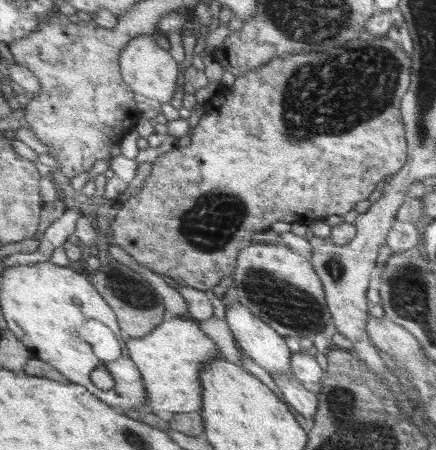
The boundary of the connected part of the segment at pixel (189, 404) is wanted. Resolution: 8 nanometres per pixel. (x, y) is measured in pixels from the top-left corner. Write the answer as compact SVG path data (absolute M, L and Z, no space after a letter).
M170 316L152 333L142 338L126 338L125 345L129 350L130 359L136 364L145 380L146 402L145 409L154 414L164 412L184 413L200 411L204 402L205 388L200 383L202 366L208 362L216 362L221 356L216 343L204 334L198 326L198 321L180 319Z

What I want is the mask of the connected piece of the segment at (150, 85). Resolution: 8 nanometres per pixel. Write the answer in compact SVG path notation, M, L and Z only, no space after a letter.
M142 34L130 40L120 52L120 67L124 81L134 89L135 93L157 100L161 104L168 103L168 100L172 98L180 70L174 58L154 42L152 34L146 34L146 36Z

